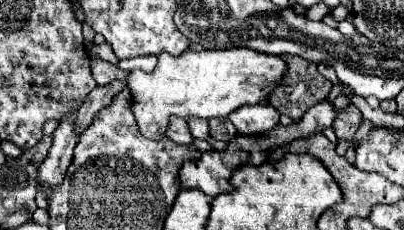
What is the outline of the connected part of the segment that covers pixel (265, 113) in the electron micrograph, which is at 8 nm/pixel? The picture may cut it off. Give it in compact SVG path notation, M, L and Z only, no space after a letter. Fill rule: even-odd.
M262 101L256 105L244 105L236 111L232 111L232 115L228 115L228 119L234 123L234 127L240 135L260 135L278 125L280 113Z

